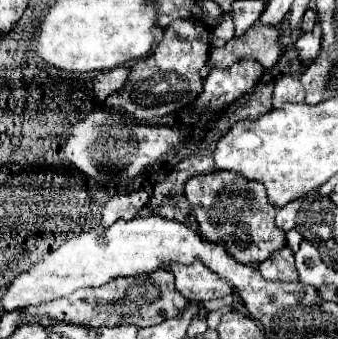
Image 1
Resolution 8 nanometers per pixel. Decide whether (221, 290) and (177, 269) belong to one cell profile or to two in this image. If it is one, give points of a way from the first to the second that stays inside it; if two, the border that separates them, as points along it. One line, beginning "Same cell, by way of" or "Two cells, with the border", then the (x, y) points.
Same cell, by way of (221, 289), (191, 282)

